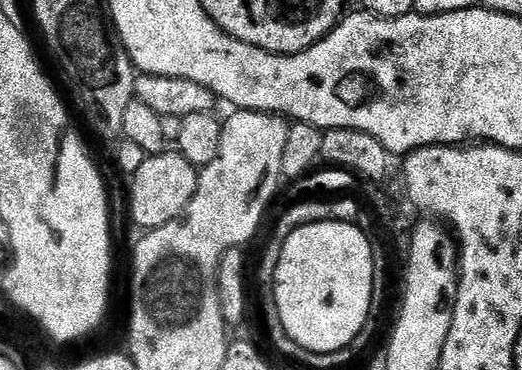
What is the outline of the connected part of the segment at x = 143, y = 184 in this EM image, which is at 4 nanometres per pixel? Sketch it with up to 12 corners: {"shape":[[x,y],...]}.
{"shape":[[175,150],[149,155],[130,177],[140,230],[184,215],[198,169]]}

